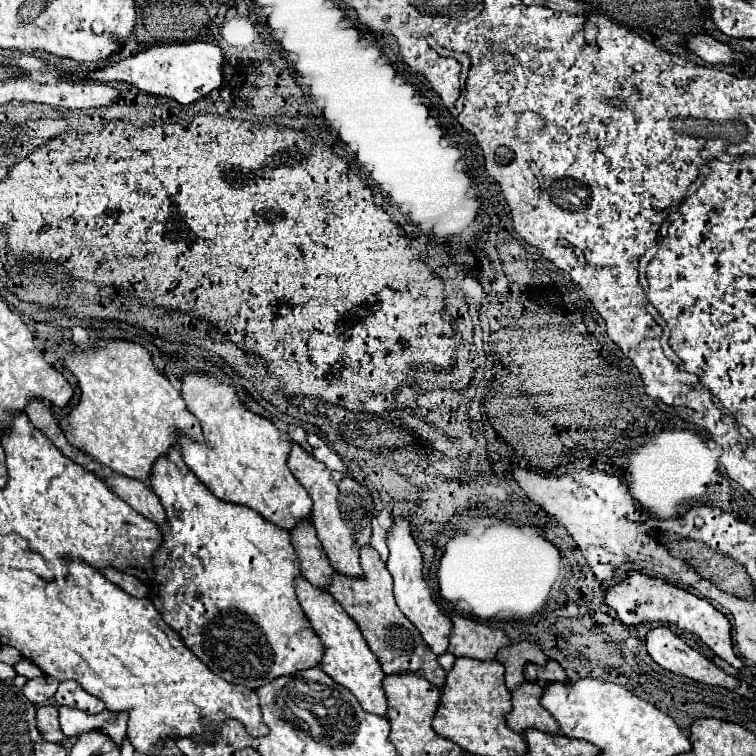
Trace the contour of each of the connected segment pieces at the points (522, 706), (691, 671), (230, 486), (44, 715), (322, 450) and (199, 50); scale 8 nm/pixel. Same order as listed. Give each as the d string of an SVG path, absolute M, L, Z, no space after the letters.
M525 682L513 692L513 710L507 714L507 724L515 732L529 728L559 734L557 720L541 706L543 688L531 682Z
M659 626L659 628L651 628L647 634L645 634L645 644L647 644L647 650L651 650L651 656L653 656L653 662L657 662L661 668L673 672L673 674L681 674L681 676L687 676L691 680L697 680L697 682L703 682L703 684L711 684L711 686L721 686L721 688L727 688L727 690L733 690L741 696L749 696L749 686L741 680L735 680L731 678L729 674L725 674L721 668L717 668L711 660L707 660L705 656L701 656L697 650L693 650L691 646L687 646L681 638L677 638L667 626Z
M197 372L185 374L185 376L181 376L181 388L183 388L181 396L187 402L187 408L197 416L203 436L205 436L205 442L207 442L207 444L197 444L189 438L181 440L183 460L195 472L195 476L219 500L247 506L247 508L255 510L267 522L273 522L275 526L279 526L287 532L291 532L301 522L311 522L311 508L313 508L311 496L287 468L287 456L291 450L291 442L287 438L281 438L281 432L275 428L275 424L253 414L251 410L247 410L241 404L241 400L237 398L235 388L213 376L205 376L205 374L197 374Z
M55 706L37 708L37 728L41 736L53 744L59 744L65 738L59 728L59 712Z
M309 434L309 436L307 436L307 442L309 442L311 448L313 448L313 458L315 458L315 460L323 462L329 470L339 470L339 472L343 472L343 474L349 474L347 468L345 468L345 464L341 462L341 458L339 458L331 448L327 448L327 444L325 444L319 436Z
M189 42L189 44L161 44L151 46L135 56L89 72L87 76L95 82L127 82L135 90L155 98L171 98L179 104L191 104L201 96L221 88L223 84L223 52L215 44Z

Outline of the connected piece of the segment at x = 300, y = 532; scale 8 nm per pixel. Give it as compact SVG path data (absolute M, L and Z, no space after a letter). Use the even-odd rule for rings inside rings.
M301 524L299 528L295 528L291 532L291 544L297 552L297 556L301 558L301 570L303 576L317 588L317 590L325 590L331 582L333 576L333 568L329 564L329 558L321 546L321 542L315 536L315 528L309 524Z

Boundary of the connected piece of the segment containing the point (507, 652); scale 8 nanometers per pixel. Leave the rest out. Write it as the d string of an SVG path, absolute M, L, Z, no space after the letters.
M519 642L511 644L507 648L501 648L497 652L497 662L505 666L505 682L509 692L513 692L519 684L525 682L523 678L523 668L527 662L531 664L547 664L547 656L539 650L539 646L529 644L529 642Z

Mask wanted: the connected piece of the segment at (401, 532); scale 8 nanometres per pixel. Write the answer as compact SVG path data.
M395 518L395 524L387 536L387 544L389 544L389 552L391 552L389 560L387 560L387 570L393 576L397 606L421 632L421 638L431 648L431 652L435 656L445 654L447 646L449 646L451 620L437 608L437 604L431 598L431 590L429 590L427 582L423 580L423 556L421 556L415 540L411 536L411 528L409 528L409 522L405 518Z

